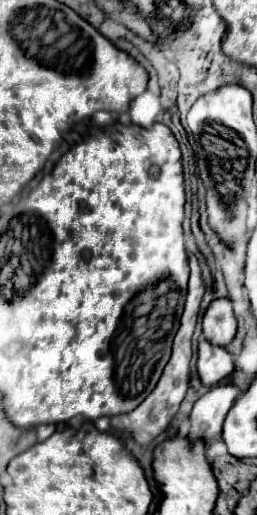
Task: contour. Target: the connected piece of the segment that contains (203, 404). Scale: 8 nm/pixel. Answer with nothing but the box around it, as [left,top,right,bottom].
[190,384,238,444]

